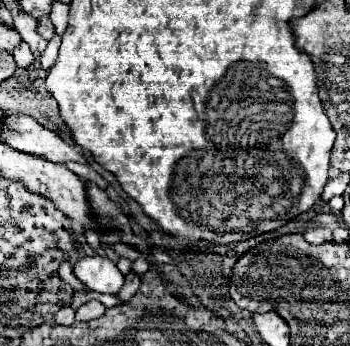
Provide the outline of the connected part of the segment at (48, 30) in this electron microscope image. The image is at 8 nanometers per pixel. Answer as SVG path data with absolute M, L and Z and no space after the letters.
M43 17L43 19L37 21L37 33L39 33L43 39L47 39L47 41L55 35L55 27L53 27L53 23L51 23L49 17Z

